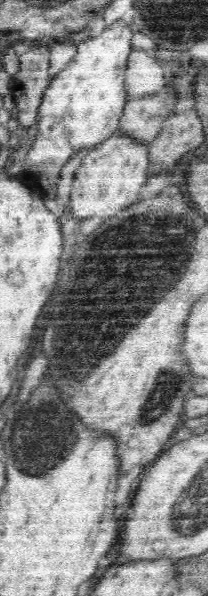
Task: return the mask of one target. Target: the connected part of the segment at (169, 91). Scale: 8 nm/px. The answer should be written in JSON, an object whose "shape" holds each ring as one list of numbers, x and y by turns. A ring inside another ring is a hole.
{"shape":[[165,84,152,93,131,95,123,107,119,126,123,131,153,141,164,120,177,112,179,92,175,84]]}

